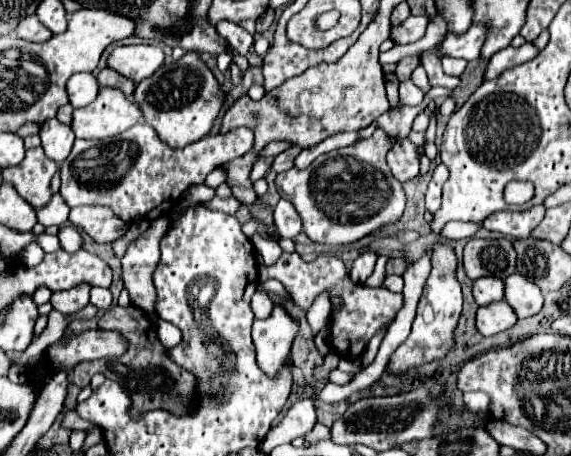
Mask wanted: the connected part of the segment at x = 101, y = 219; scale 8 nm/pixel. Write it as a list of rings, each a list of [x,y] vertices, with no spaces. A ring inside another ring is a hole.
[[[73,207],[70,209],[68,220],[81,227],[91,239],[97,243],[113,243],[115,239],[123,237],[129,225],[113,215],[107,207]]]

